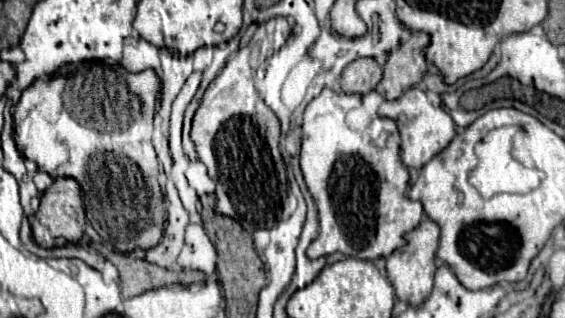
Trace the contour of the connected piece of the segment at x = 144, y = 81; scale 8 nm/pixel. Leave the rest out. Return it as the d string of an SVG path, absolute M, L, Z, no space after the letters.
M92 62L92 66L78 68L66 76L50 80L36 80L26 88L16 104L16 146L20 154L38 164L40 170L54 176L74 178L84 196L86 216L94 230L120 252L132 252L136 248L148 250L162 240L166 208L164 196L158 184L160 164L152 144L154 116L158 106L160 80L154 70L142 70L138 74L126 72L122 66L108 66L104 62Z

